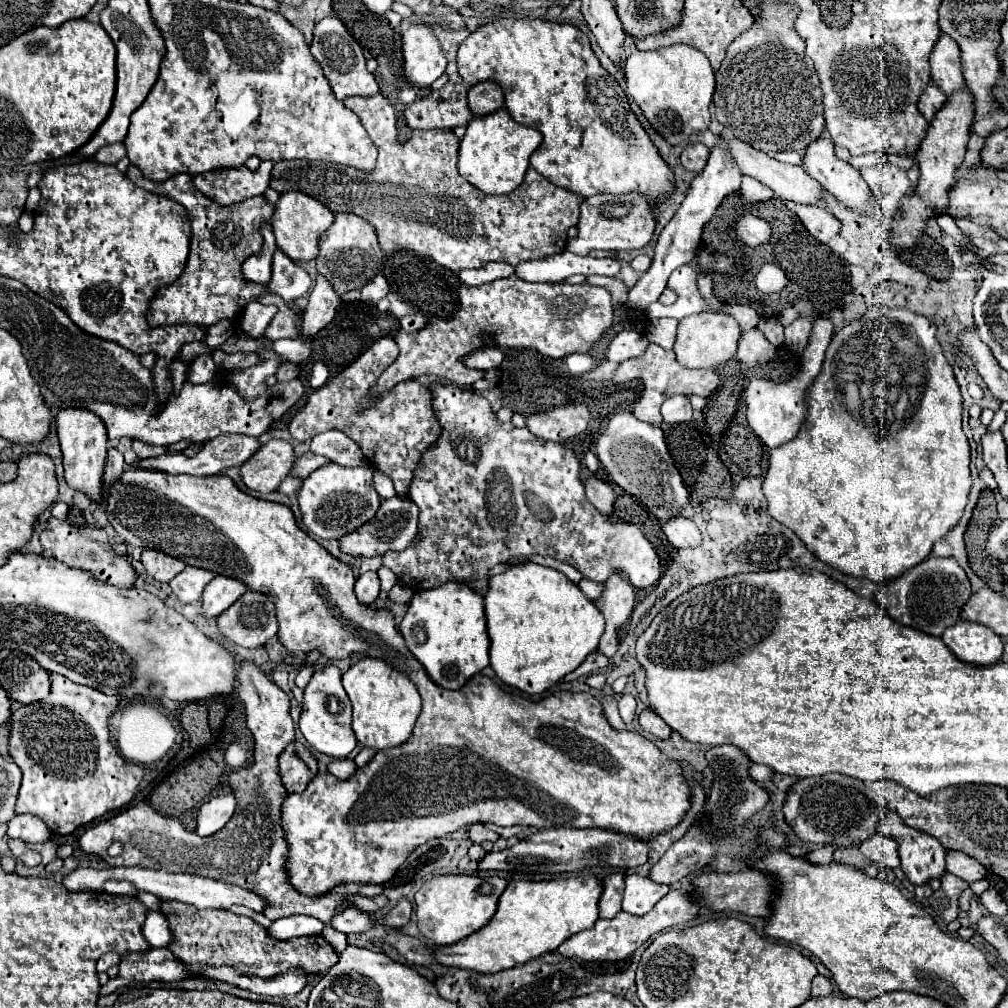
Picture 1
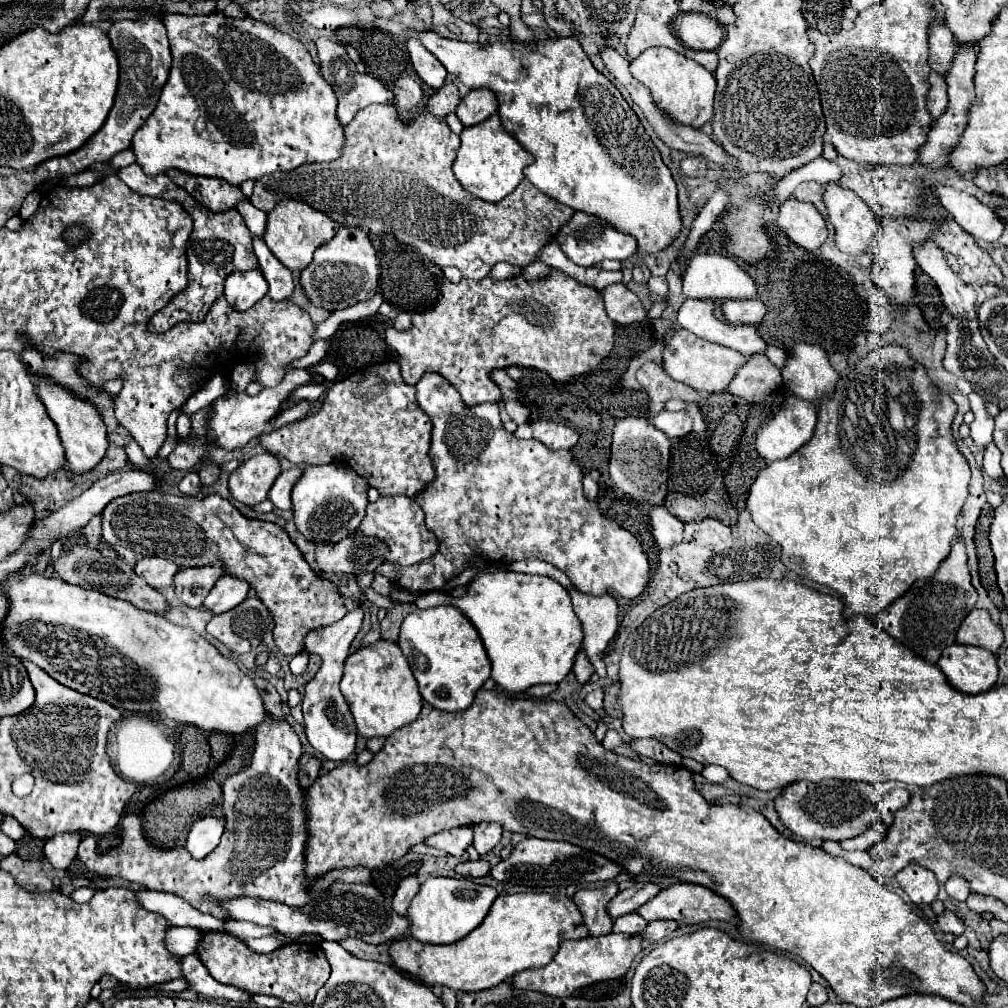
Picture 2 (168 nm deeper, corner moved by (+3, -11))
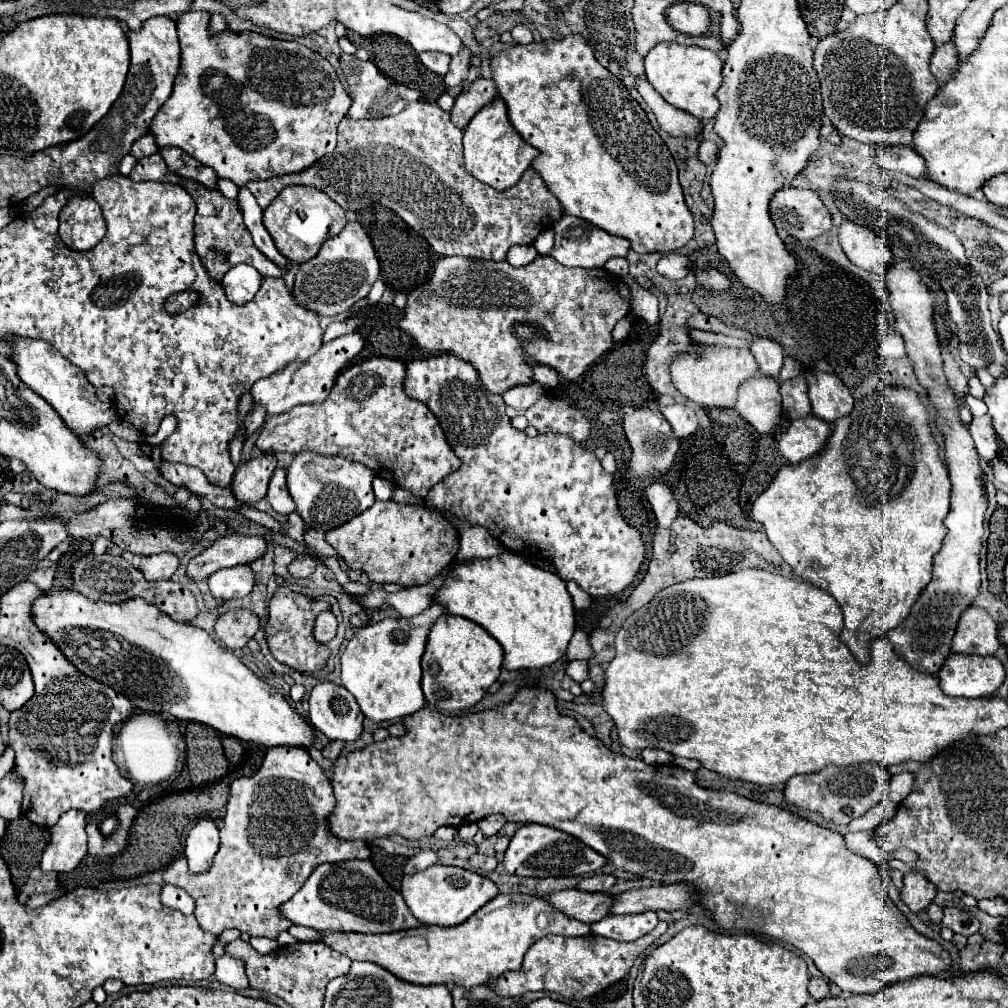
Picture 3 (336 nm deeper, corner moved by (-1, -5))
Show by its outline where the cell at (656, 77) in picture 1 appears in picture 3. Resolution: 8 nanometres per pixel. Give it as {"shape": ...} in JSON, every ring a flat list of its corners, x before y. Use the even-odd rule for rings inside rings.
{"shape":[[661,42,645,56,645,76,651,80,655,90,659,90,659,94,663,94,663,98,675,108,685,110,703,122,711,120,719,110,715,92,721,86,721,68,723,62,715,52,675,42]]}

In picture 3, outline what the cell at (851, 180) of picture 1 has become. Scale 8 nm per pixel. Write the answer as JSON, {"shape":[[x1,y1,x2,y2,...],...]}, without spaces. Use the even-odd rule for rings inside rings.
{"shape":[[843,220,839,230,839,242,847,258,869,272,885,272,891,262,891,252,885,242,869,228,859,226,857,222]]}

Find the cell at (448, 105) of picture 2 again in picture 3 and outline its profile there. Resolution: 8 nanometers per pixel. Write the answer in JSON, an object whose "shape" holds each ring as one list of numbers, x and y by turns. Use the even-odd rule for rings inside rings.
{"shape":[[465,48,463,52,459,52,459,56,455,56,451,60,449,72,445,74,445,86,447,88,463,86,463,80,467,78,467,70,469,70,469,58,471,58,471,52]]}

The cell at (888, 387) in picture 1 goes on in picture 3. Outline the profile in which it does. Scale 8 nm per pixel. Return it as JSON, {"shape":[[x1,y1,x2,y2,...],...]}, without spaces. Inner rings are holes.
{"shape":[[891,386,877,396,865,398,865,402,861,402,861,398,855,400,853,412,833,422,833,432,827,438,827,444,819,454,815,454,799,464,781,466,779,472,775,474,775,478,771,480,771,484,753,502,751,516,755,522,759,522,763,526,769,542,779,550,781,558,797,572,797,576,827,590,839,602,839,606,843,610,843,620,845,620,845,626,843,626,845,630,841,632,841,640,861,664,867,664,869,662,869,640,875,636,883,636,891,628,899,626,899,622,903,622,907,618,907,614,909,614,915,598,923,590,923,586,927,586,927,582,933,576,933,572,931,572,933,556,941,550,941,544,943,544,943,538,947,532,943,518,949,512,949,496,951,496,951,480,949,480,945,462,939,458,939,444,935,442,935,436,933,436,933,430,929,424,927,406,921,402,919,394,913,388]]}

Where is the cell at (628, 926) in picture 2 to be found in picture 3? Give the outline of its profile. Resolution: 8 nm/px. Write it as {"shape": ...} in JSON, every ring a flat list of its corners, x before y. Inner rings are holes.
{"shape":[[643,912,643,914,625,914,625,916,607,916,595,924,591,924,593,934,613,938,613,940,635,940,647,934,657,926,657,914,655,912]]}

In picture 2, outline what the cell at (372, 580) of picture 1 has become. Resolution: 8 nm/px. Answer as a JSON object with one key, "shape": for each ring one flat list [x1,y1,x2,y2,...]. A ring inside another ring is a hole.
{"shape":[[355,608,353,612,345,614,339,622,323,628,315,628,313,632,307,632,305,636,305,650,319,654,323,658,323,664,317,672,317,676,305,686,305,696,303,696,303,718,305,718,305,734,309,744,329,760,347,760,355,752,355,738,357,738,357,728,353,722,353,716,349,712,349,706,339,690,341,674,343,674,343,660,349,654,349,646,355,638,355,634,361,628,363,620,363,610]]}

